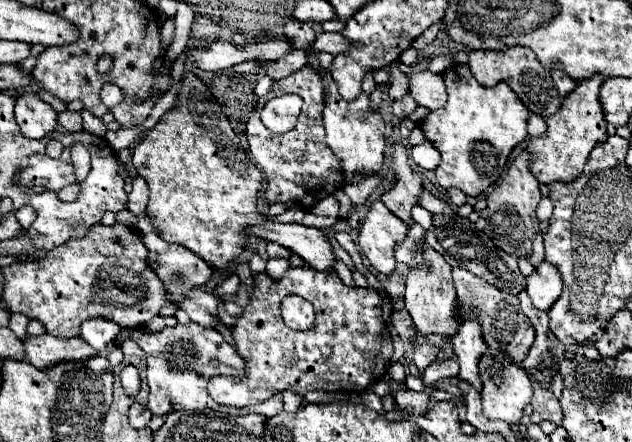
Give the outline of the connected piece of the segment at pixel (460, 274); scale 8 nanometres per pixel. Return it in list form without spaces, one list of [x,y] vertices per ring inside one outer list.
[[[454,268],[452,270],[452,282],[454,290],[458,296],[458,308],[456,308],[456,318],[458,320],[470,320],[472,316],[478,316],[478,322],[482,326],[482,336],[488,348],[502,350],[514,364],[522,362],[534,342],[534,328],[528,324],[528,318],[524,312],[520,312],[520,302],[514,294],[500,292],[492,284],[484,282],[482,278],[470,274],[464,268]]]

